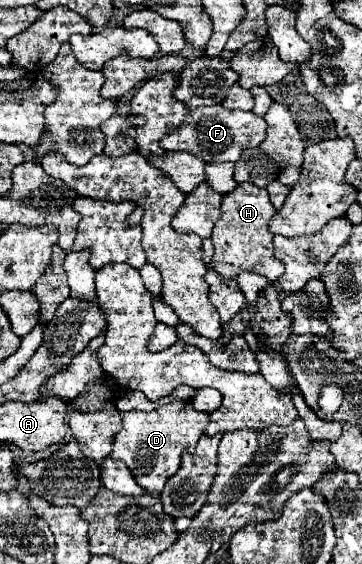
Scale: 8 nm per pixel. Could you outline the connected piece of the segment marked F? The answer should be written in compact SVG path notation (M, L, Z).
M201 106L189 110L185 120L181 122L179 130L167 134L161 140L161 148L173 152L173 150L185 150L207 164L217 162L237 162L241 152L245 148L257 148L265 140L267 124L263 118L253 116L253 112L245 110L229 110L225 106Z

